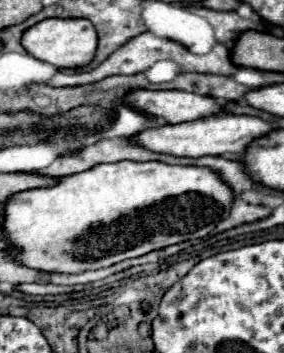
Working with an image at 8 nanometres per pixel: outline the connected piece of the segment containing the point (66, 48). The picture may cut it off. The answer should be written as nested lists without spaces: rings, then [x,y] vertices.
[[[47,18],[47,20],[31,26],[23,34],[23,46],[31,56],[35,56],[41,62],[53,64],[55,68],[83,68],[95,56],[97,32],[95,32],[95,26],[83,18],[71,18],[71,20]]]

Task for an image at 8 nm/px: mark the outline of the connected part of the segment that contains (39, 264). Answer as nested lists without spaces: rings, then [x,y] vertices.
[[[115,162],[99,164],[87,172],[59,178],[53,188],[19,192],[5,204],[3,234],[13,242],[15,258],[25,266],[45,272],[77,274],[107,268],[115,262],[137,258],[153,250],[185,240],[205,238],[221,220],[229,216],[235,190],[207,166],[171,166],[163,162]]]

